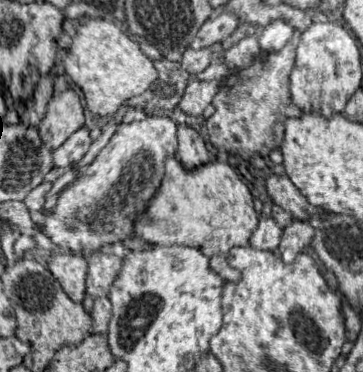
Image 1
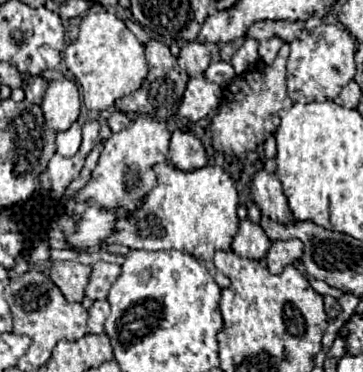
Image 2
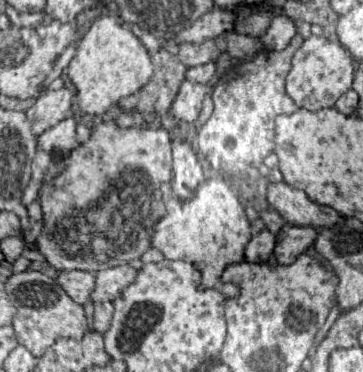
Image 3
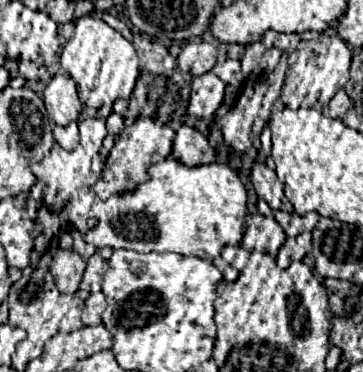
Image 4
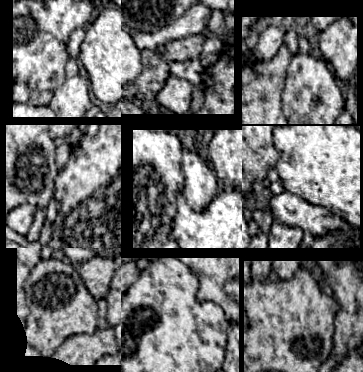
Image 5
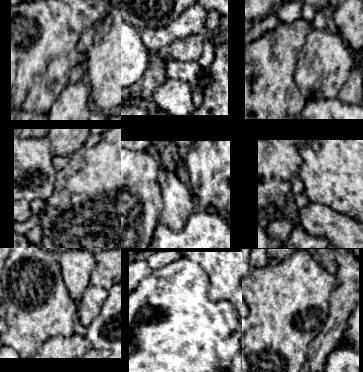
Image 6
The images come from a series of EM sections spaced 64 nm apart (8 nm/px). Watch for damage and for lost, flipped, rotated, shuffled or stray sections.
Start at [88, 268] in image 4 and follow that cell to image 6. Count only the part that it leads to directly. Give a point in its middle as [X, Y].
[111, 266]

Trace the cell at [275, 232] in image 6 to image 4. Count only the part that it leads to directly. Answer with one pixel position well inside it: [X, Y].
[341, 250]

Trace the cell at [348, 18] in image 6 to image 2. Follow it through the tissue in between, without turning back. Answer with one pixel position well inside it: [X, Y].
[361, 12]

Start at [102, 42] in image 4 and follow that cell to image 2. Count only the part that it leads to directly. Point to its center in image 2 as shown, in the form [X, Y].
[110, 62]

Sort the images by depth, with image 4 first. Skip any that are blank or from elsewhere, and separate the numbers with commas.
4, 2, 1, 3, 5, 6

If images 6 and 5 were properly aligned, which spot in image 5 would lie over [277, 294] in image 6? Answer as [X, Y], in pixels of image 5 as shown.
[279, 315]

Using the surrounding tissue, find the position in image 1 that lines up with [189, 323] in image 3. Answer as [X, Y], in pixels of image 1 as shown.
[185, 315]

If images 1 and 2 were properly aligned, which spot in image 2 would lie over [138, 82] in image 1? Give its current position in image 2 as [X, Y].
[132, 80]

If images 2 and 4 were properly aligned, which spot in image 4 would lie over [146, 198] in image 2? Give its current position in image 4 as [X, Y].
[139, 201]

